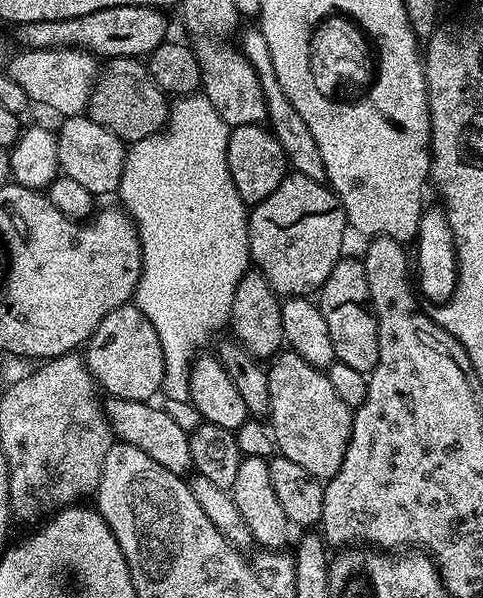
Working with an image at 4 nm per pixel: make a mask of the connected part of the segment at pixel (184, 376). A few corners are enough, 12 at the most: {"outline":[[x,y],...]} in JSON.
{"outline":[[201,92],[128,147],[135,305],[161,394],[230,321],[251,266],[230,129]]}

